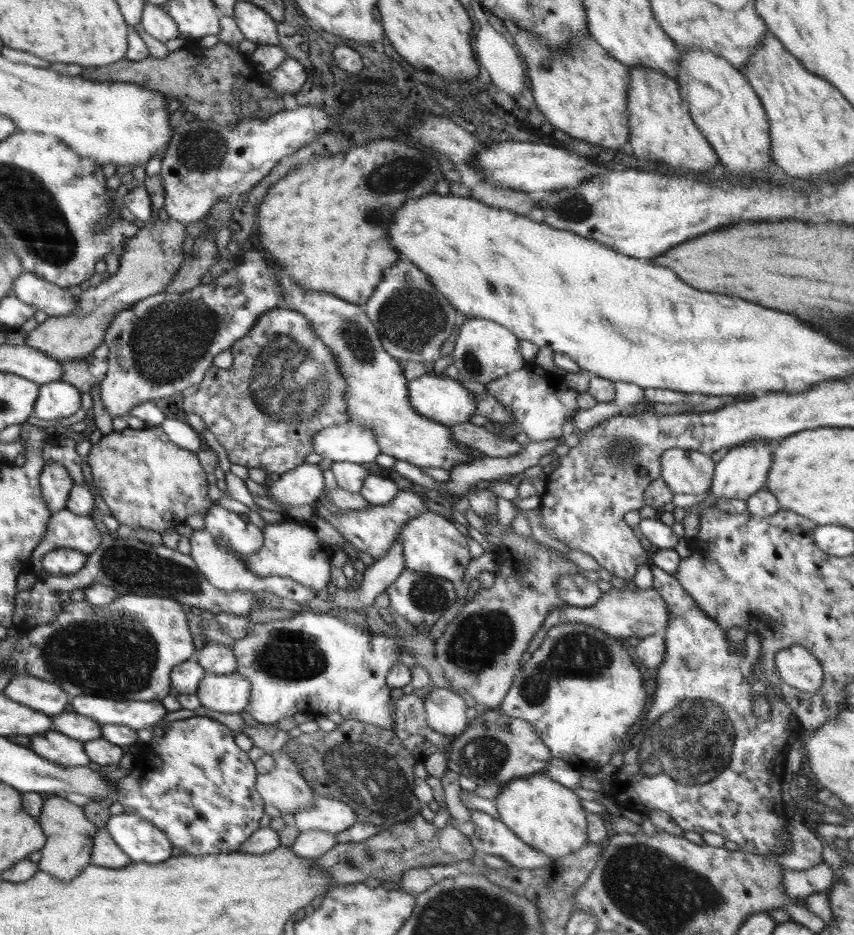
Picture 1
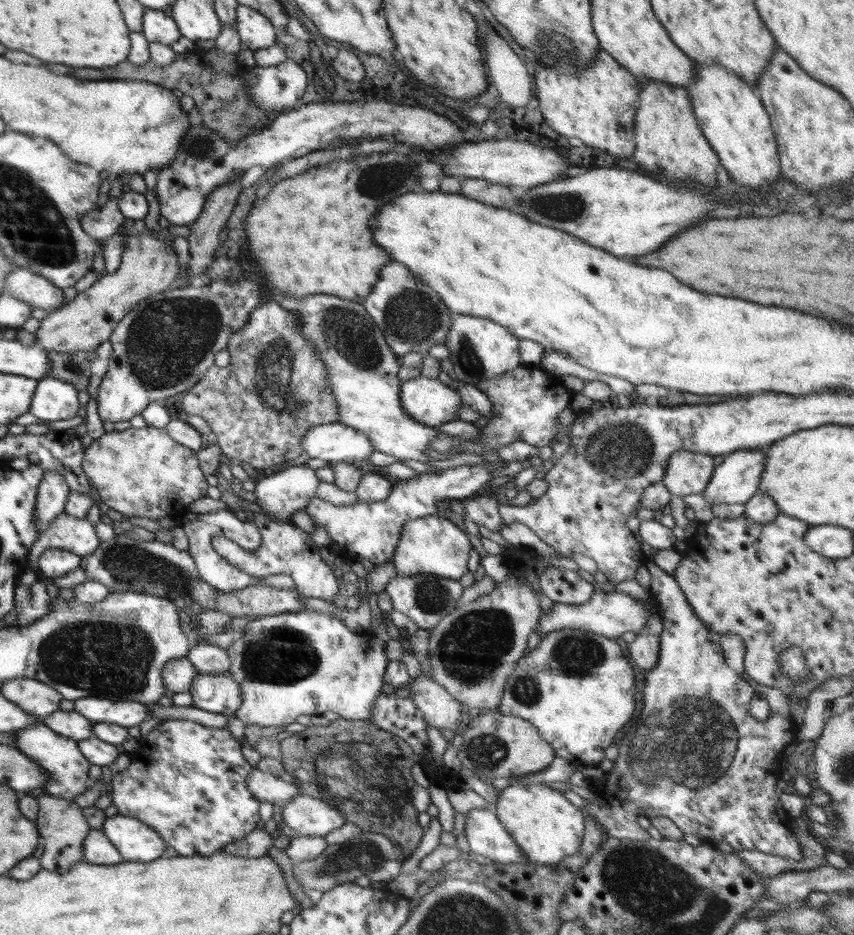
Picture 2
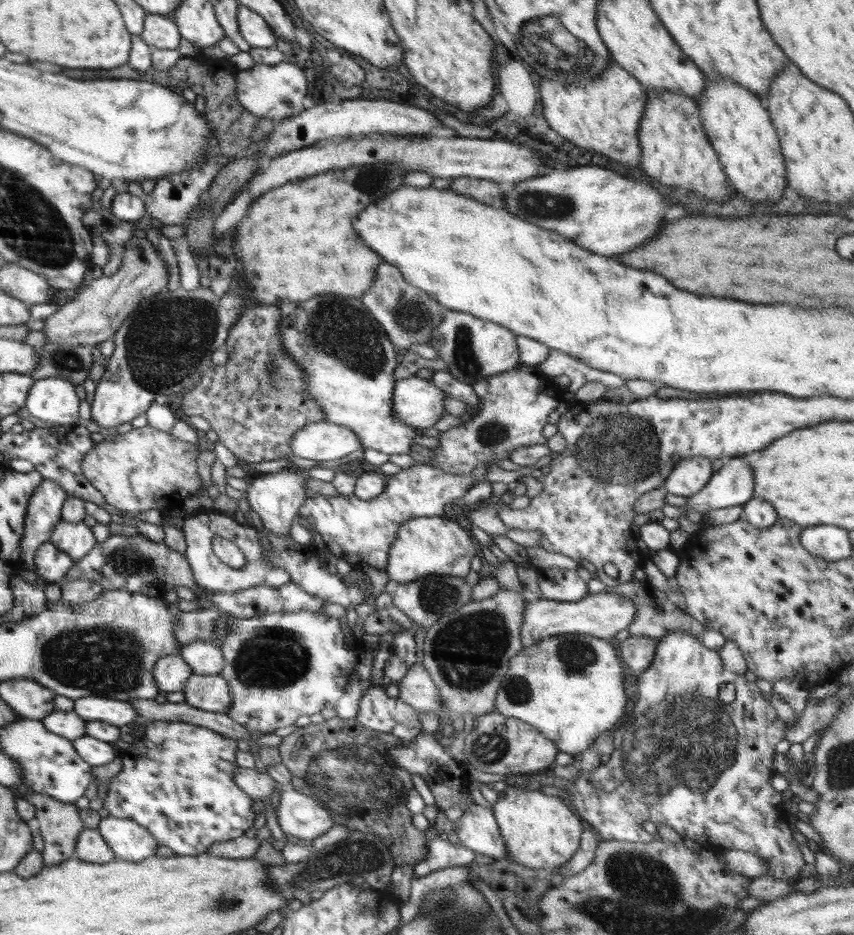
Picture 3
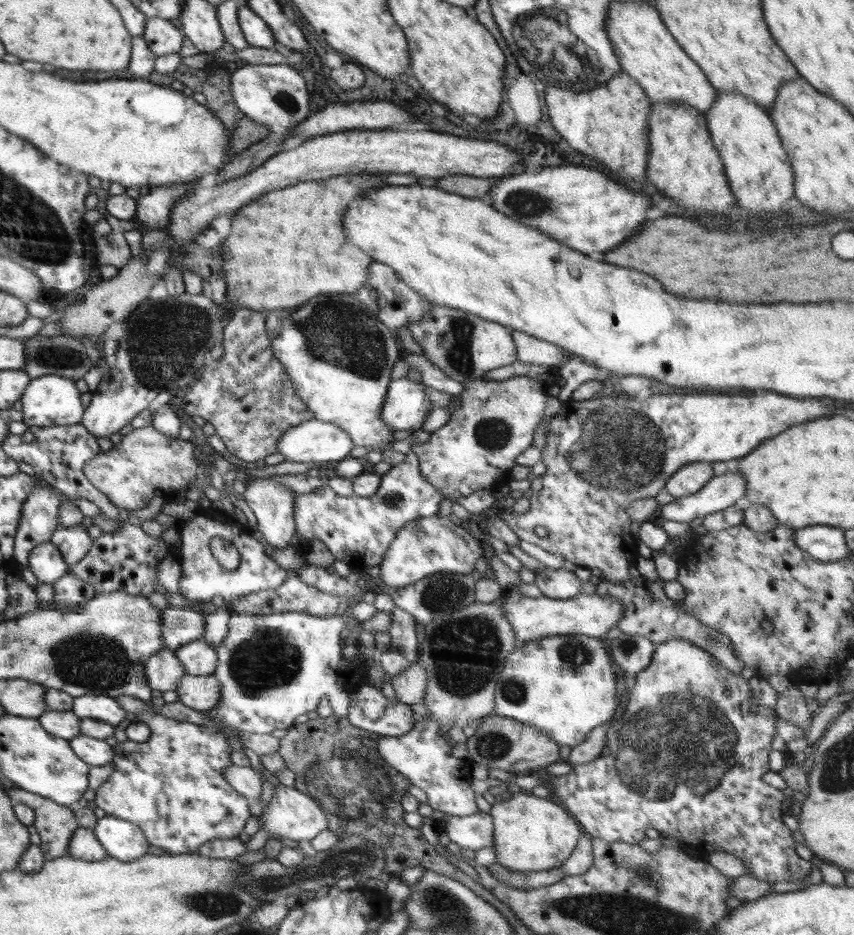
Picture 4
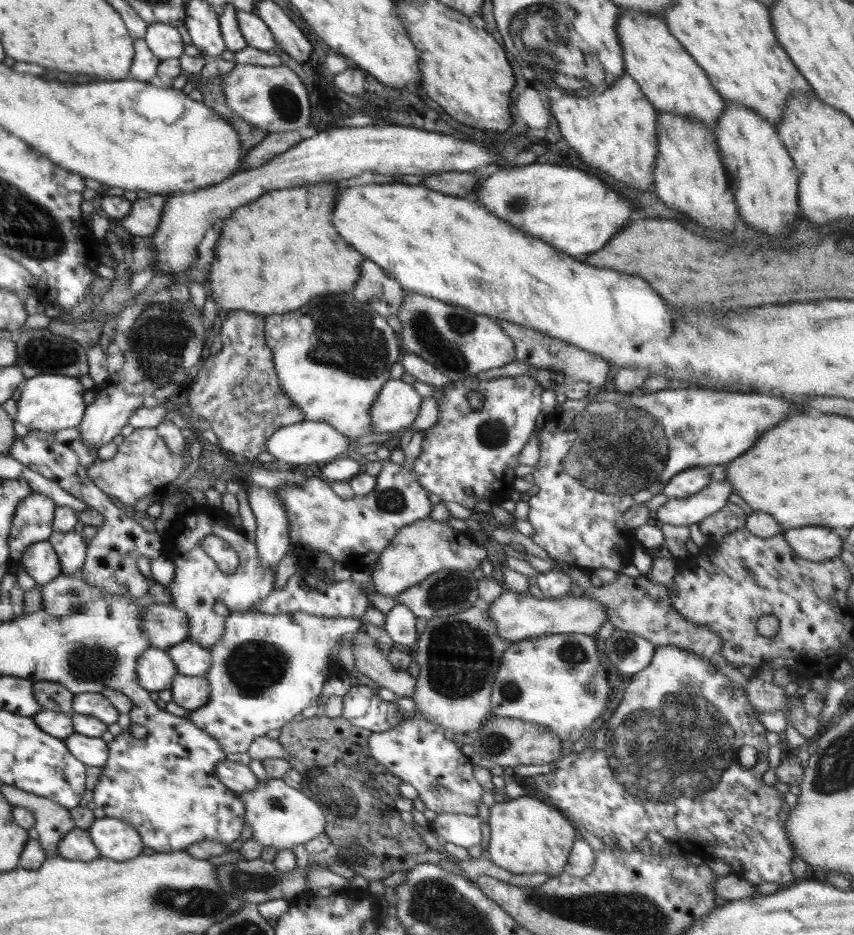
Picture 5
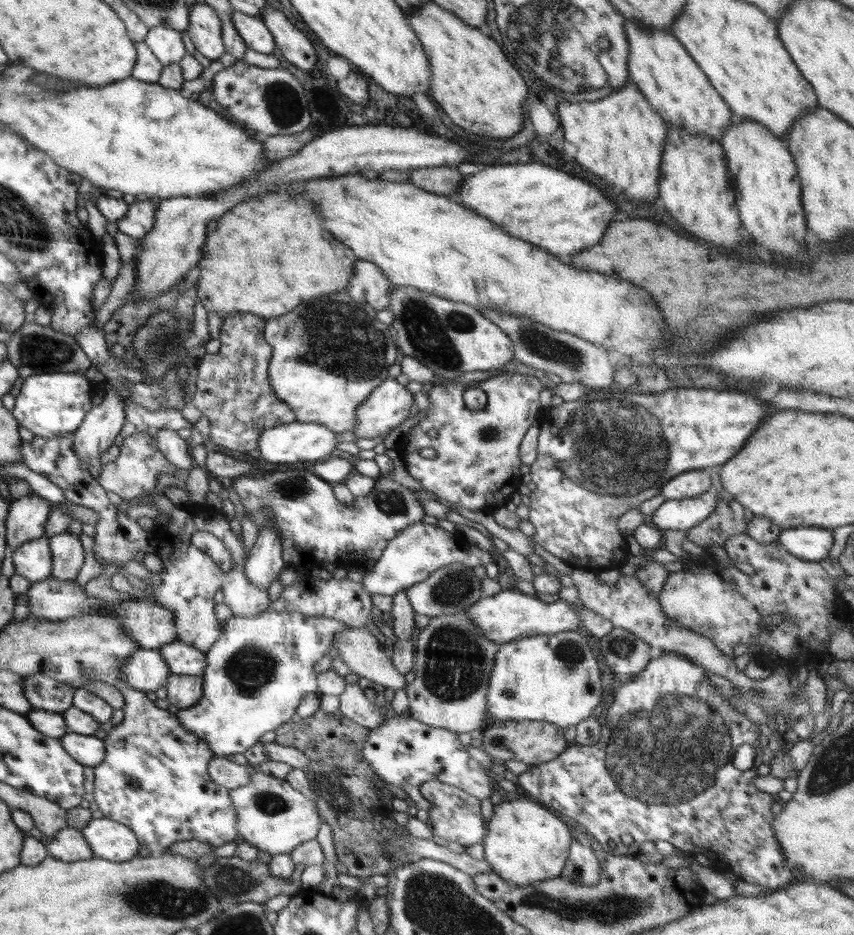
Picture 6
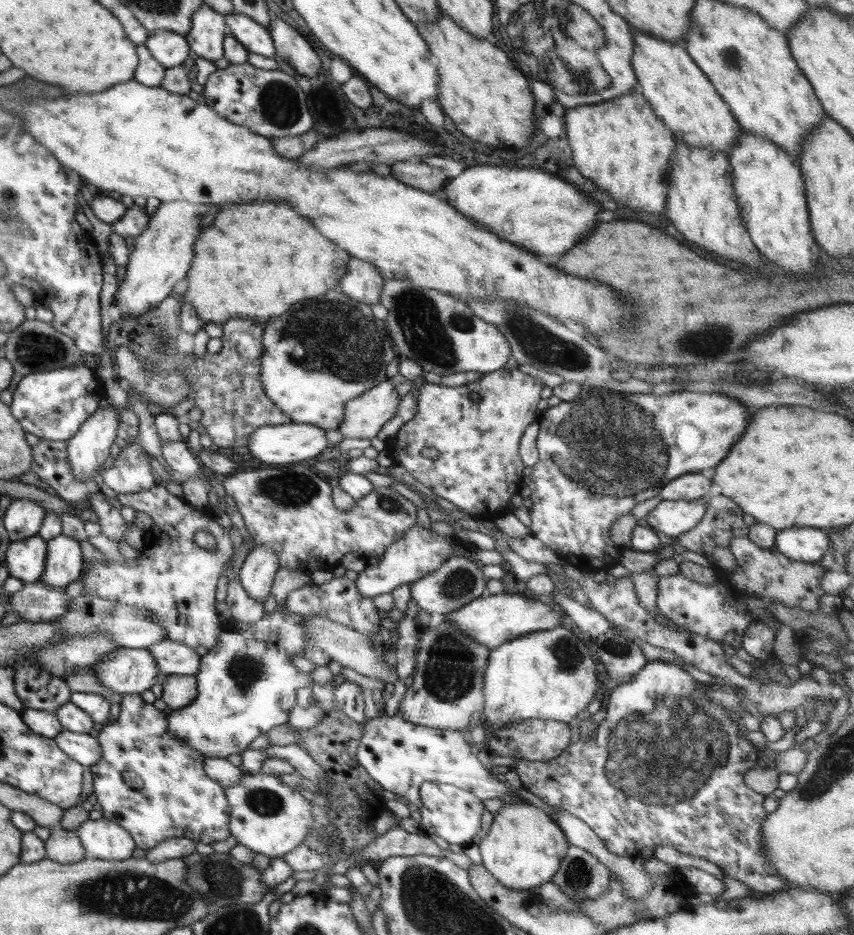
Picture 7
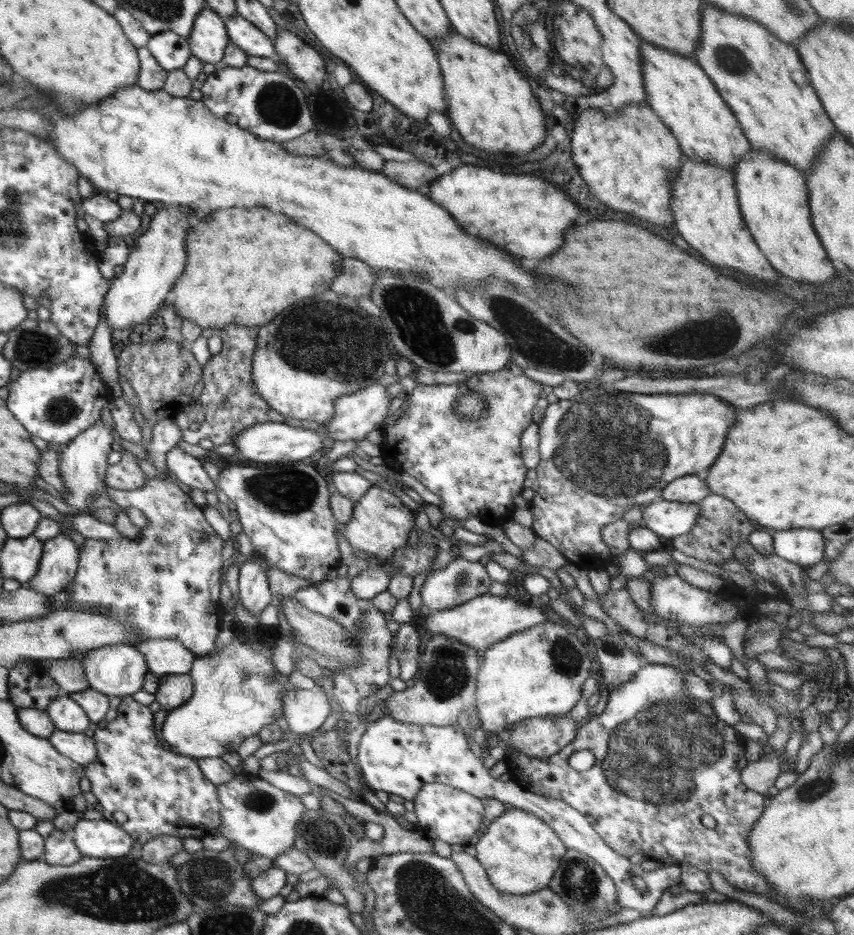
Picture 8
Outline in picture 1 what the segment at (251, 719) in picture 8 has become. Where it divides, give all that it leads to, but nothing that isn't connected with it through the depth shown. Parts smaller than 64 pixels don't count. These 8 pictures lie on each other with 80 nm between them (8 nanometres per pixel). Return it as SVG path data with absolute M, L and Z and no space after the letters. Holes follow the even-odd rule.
M298 612L290 619L252 625L247 635L235 639L231 649L237 660L237 672L250 681L248 706L243 710L262 725L274 725L284 718L300 717L309 712L338 712L345 719L355 719L384 730L393 730L393 702L387 674L398 660L400 642L388 634L376 633L367 626L355 626L332 614Z

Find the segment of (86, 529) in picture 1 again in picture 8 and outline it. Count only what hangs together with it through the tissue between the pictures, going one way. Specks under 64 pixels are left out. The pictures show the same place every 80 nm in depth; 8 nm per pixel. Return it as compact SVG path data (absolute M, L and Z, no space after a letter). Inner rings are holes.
M62 532L44 542L38 574L26 586L42 594L56 594L64 590L77 576L78 548Z

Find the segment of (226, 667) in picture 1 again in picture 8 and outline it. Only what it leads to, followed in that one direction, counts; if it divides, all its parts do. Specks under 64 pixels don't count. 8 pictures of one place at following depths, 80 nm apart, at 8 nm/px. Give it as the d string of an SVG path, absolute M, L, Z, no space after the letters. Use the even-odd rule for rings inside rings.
M146 639L138 644L150 673L158 678L190 672L198 656L176 639Z

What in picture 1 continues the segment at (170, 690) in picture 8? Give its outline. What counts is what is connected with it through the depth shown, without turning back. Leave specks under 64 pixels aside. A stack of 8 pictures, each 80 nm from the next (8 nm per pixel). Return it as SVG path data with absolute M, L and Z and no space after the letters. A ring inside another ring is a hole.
M207 671L195 694L204 708L240 713L248 706L250 691L250 681L237 671L223 675Z

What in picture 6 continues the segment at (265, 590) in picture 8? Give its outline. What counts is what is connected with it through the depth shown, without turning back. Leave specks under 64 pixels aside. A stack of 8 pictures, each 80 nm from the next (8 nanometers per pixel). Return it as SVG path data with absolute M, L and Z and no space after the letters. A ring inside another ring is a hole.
M272 523L261 528L245 562L246 577L250 585L256 589L269 589L281 570L286 567L281 546L277 529L272 527Z

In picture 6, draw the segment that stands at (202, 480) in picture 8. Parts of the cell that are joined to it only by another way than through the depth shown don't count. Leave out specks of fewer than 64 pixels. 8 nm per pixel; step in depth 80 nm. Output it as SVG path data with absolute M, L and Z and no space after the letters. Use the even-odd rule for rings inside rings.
M162 427L157 437L158 449L176 469L186 471L194 466L189 441L182 439L176 430Z

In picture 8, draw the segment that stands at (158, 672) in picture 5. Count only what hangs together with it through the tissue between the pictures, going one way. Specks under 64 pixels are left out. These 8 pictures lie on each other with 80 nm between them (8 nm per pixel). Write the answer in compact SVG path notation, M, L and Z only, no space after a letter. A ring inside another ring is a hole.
M134 644L108 645L90 649L80 661L90 688L110 696L124 697L138 692L142 689L144 677L149 672L145 655Z

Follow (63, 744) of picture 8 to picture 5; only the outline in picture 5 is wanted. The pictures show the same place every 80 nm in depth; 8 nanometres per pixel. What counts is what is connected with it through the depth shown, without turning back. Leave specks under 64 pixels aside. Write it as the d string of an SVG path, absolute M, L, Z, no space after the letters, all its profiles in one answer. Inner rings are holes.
M72 733L64 741L74 758L81 759L86 766L104 766L109 760L109 743L102 737L90 737L83 734Z

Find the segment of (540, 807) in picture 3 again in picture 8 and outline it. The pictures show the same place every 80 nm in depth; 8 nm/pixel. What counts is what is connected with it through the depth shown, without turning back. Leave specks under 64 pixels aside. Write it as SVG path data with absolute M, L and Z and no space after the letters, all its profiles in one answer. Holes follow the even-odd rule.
M507 808L500 816L496 817L488 829L480 836L475 844L476 858L484 867L488 880L500 891L510 894L530 894L538 892L549 886L550 880L558 870L562 857L567 848L558 838L553 828L550 828L541 818L530 814L521 808Z

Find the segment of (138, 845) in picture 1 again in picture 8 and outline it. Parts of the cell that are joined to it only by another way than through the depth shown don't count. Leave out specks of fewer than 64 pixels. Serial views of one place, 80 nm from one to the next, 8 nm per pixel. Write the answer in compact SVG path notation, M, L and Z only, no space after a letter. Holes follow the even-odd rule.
M80 819L74 826L72 837L83 857L128 856L132 848L132 838L118 822L106 819Z

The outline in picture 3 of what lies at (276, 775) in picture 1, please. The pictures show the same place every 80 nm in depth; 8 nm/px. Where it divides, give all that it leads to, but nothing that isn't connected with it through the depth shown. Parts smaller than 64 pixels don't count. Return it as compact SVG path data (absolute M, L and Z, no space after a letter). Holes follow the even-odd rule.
M240 767L239 771L233 774L233 781L240 790L255 800L262 800L273 792L282 792L290 787L270 778L266 773L259 772L256 768Z

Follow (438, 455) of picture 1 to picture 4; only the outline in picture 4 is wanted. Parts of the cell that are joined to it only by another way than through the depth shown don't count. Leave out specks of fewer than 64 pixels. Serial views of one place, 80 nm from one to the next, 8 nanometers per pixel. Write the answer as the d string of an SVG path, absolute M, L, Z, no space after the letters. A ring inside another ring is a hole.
M322 293L318 294L314 298L306 301L302 306L296 308L278 308L273 311L269 311L266 319L266 332L268 340L270 341L270 348L274 353L274 358L280 364L283 364L285 373L295 390L296 396L300 398L302 402L307 406L310 412L314 413L314 419L318 419L324 422L332 422L338 428L346 431L348 437L352 439L354 447L379 447L394 443L395 440L391 435L396 428L390 428L379 417L380 409L386 398L388 385L390 384L391 370L393 366L398 362L398 356L400 356L400 350L398 350L398 344L396 344L396 338L394 332L392 332L377 316L373 310L370 310L365 304L362 304L358 300L356 294L348 293Z

